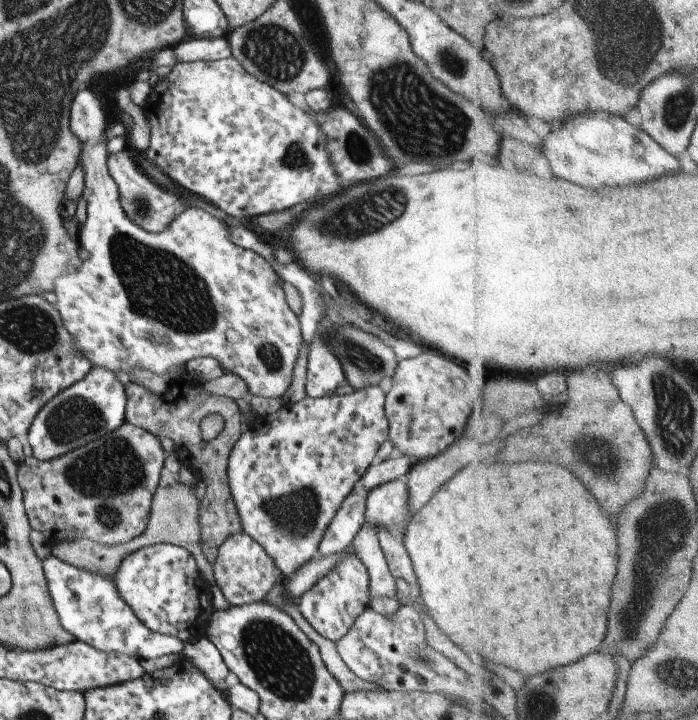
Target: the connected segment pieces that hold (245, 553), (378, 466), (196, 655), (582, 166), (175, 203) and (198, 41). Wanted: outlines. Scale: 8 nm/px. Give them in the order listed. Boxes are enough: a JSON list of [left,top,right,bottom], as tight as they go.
[[211,532,281,608],[360,453,413,492],[179,638,228,698],[541,111,681,190],[106,146,188,232],[170,37,230,64]]

